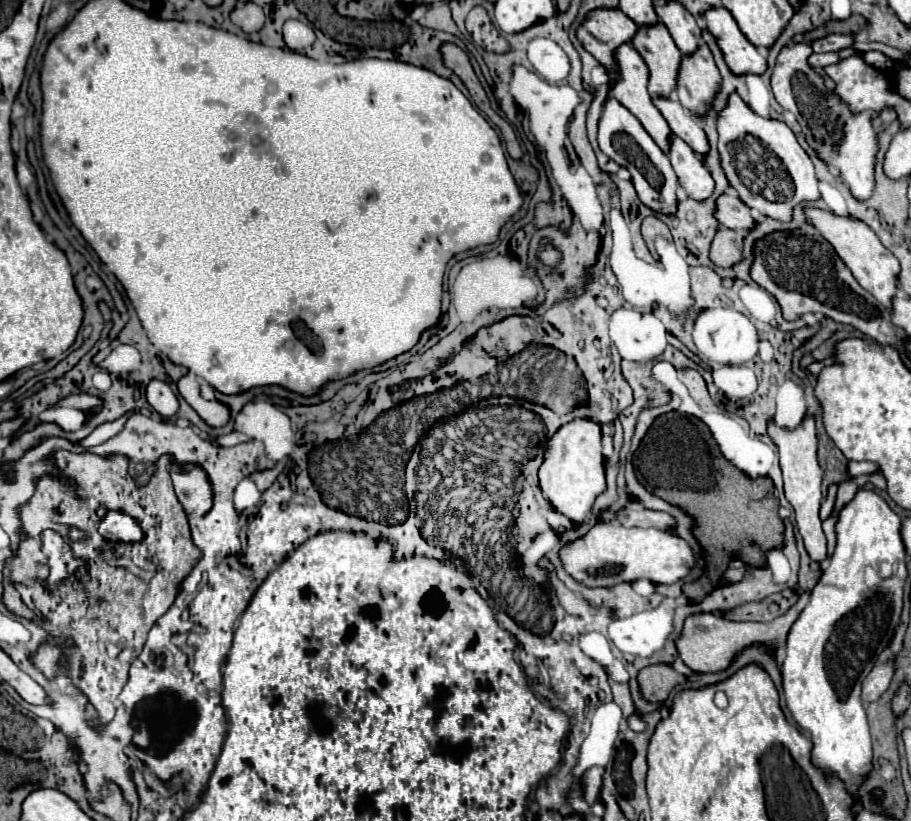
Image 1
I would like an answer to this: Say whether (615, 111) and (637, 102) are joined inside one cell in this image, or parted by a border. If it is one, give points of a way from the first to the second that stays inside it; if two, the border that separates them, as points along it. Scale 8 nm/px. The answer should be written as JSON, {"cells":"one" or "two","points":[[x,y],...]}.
{"cells":"two","points":[[609,96],[616,98],[625,108],[628,108],[641,121],[643,128],[653,138],[655,144],[663,152],[668,153]]}

